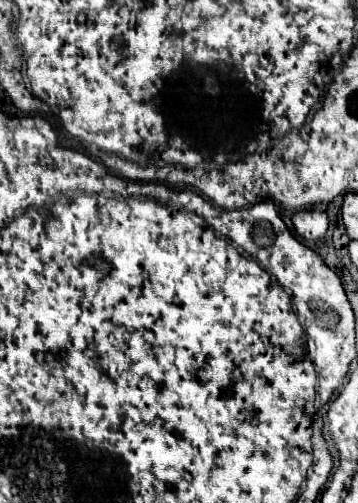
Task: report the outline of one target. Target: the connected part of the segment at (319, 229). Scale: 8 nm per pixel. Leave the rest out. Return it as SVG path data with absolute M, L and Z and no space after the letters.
M320 210L298 212L292 218L292 222L294 222L294 228L296 228L298 236L308 240L308 242L320 240L328 230L328 216L326 216L326 212L320 212Z

